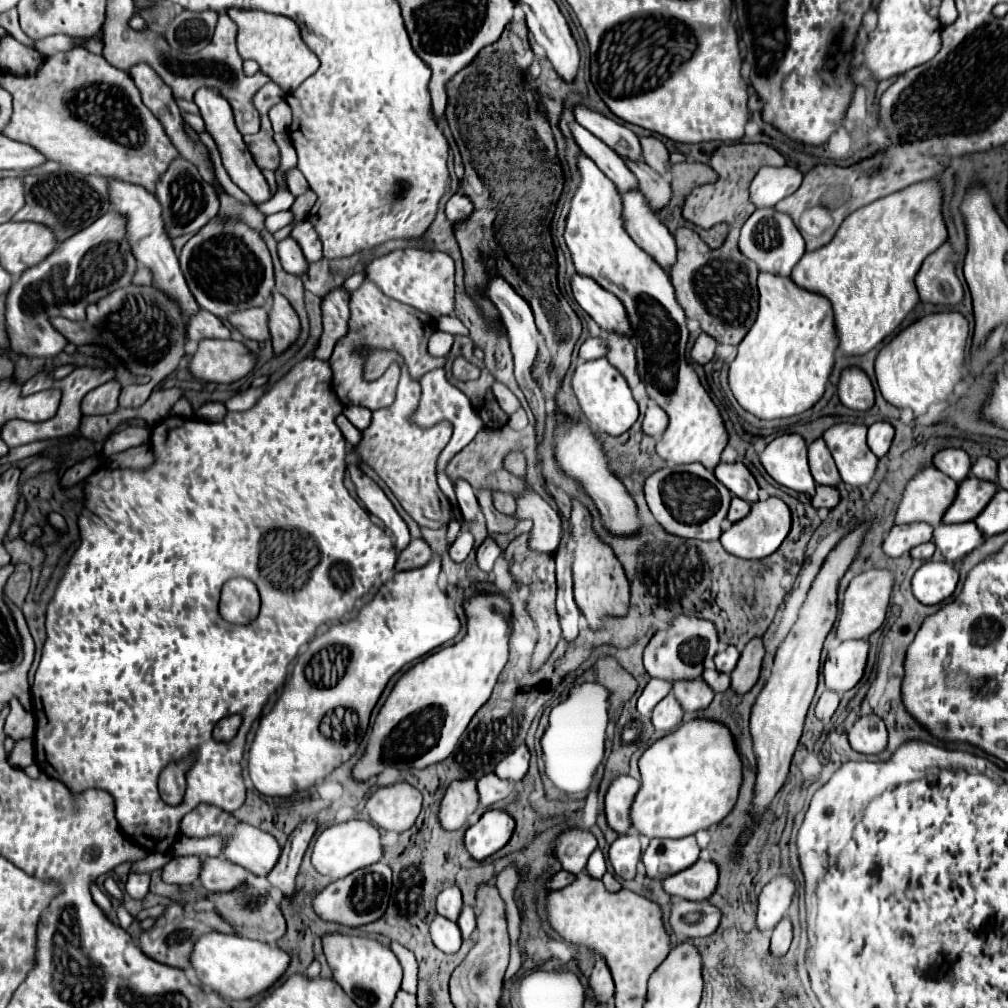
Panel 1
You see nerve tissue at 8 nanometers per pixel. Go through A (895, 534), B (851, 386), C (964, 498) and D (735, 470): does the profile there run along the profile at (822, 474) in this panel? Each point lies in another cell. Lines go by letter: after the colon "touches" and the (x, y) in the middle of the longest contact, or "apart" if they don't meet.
A: apart
B: apart
C: apart
D: apart

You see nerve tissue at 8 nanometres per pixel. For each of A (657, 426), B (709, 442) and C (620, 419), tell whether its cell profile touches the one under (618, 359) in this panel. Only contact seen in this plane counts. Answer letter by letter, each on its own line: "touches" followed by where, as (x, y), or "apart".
A: apart
B: touches (636, 361)
C: touches (619, 371)

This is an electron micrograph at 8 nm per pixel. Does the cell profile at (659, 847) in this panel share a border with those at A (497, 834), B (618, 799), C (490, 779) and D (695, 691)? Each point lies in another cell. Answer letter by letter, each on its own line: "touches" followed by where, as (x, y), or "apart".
A: apart
B: apart
C: apart
D: apart

